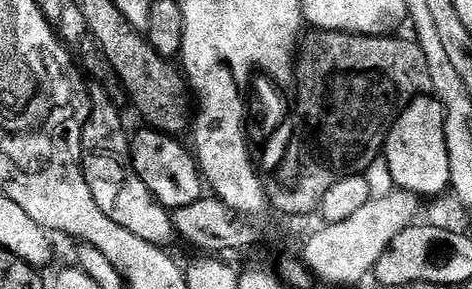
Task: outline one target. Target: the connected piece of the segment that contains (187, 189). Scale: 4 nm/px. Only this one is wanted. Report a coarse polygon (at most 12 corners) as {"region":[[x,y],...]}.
{"region":[[144,129],[133,170],[166,209],[203,195],[194,152]]}

